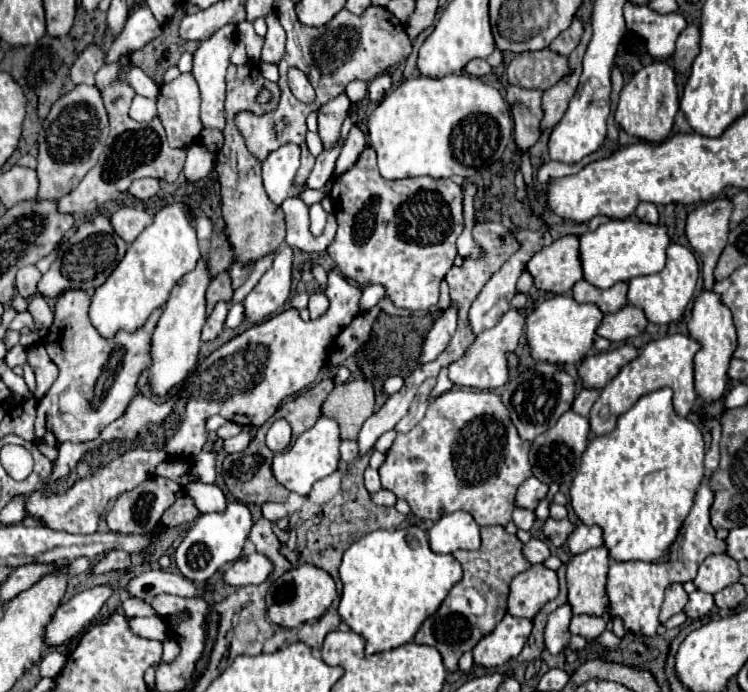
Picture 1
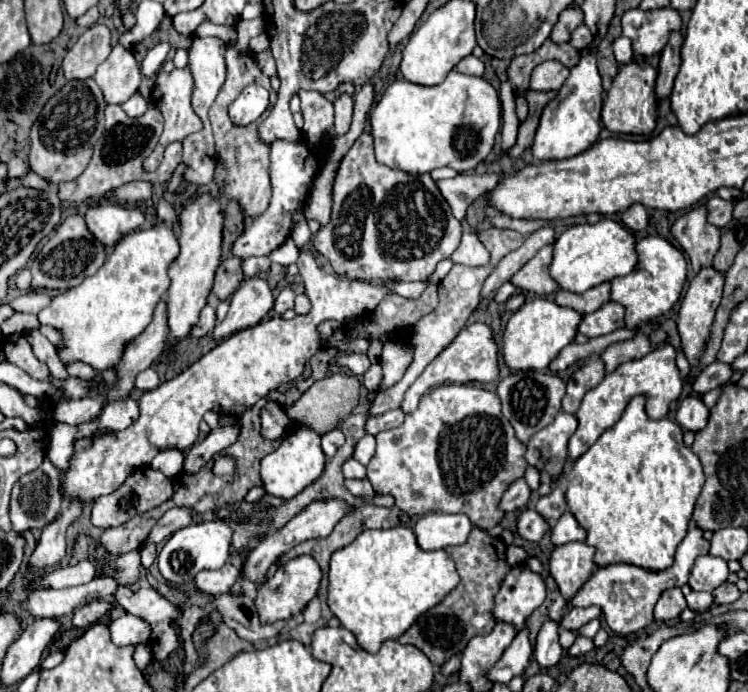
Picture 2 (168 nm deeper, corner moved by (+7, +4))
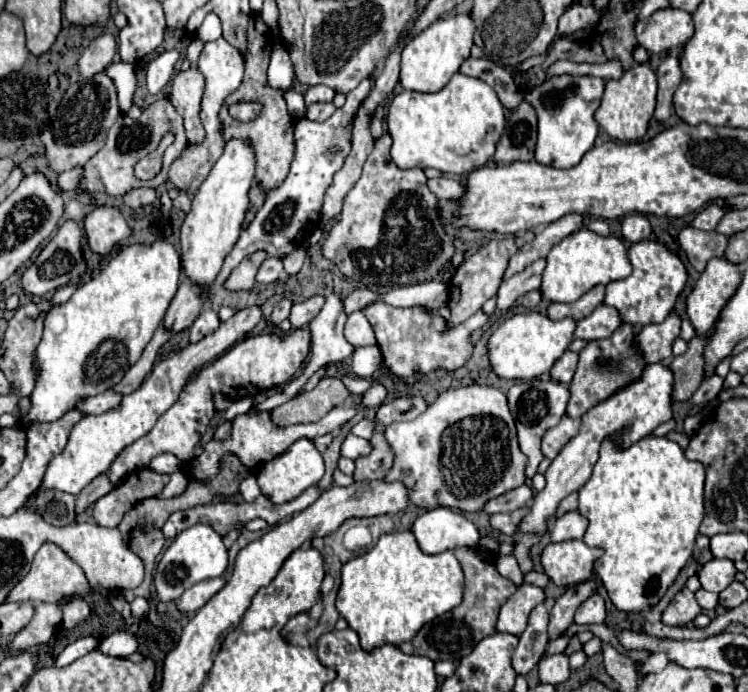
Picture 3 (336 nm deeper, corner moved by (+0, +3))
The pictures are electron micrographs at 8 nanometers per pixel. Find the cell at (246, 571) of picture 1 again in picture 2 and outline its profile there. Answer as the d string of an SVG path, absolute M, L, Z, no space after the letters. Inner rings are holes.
M229 562L223 564L219 570L205 570L195 576L195 588L199 594L209 596L221 596L233 588L233 584L239 578L239 570L231 566Z

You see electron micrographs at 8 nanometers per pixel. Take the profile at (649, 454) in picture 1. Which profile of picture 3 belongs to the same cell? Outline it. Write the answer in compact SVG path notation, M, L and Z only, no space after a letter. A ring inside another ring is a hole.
M648 435L626 449L620 449L610 437L604 439L592 477L578 491L578 511L590 521L584 543L604 549L604 555L594 563L594 571L602 579L616 609L628 613L648 611L662 599L678 571L688 563L694 551L698 527L704 519L704 479L704 465L688 461L682 447L668 437Z

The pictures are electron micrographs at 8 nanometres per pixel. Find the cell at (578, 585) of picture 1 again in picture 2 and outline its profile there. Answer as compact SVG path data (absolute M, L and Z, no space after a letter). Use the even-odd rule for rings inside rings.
M569 542L563 546L555 546L549 556L549 572L557 582L565 600L577 594L577 588L589 580L595 570L593 562L595 548L585 542Z

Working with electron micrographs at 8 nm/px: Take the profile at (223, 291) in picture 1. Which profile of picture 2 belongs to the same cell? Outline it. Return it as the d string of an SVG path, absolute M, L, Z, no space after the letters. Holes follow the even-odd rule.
M227 258L219 264L217 274L215 274L215 284L213 284L213 294L219 300L227 300L243 282L243 268L241 268L241 258Z

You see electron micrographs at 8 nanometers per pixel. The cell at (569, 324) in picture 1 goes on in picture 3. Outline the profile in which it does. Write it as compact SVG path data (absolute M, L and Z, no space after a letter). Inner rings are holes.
M538 311L518 313L506 319L488 339L488 353L494 373L504 379L522 379L522 381L530 381L542 373L548 373L572 343L574 329L576 329L574 319L568 317L554 321Z

